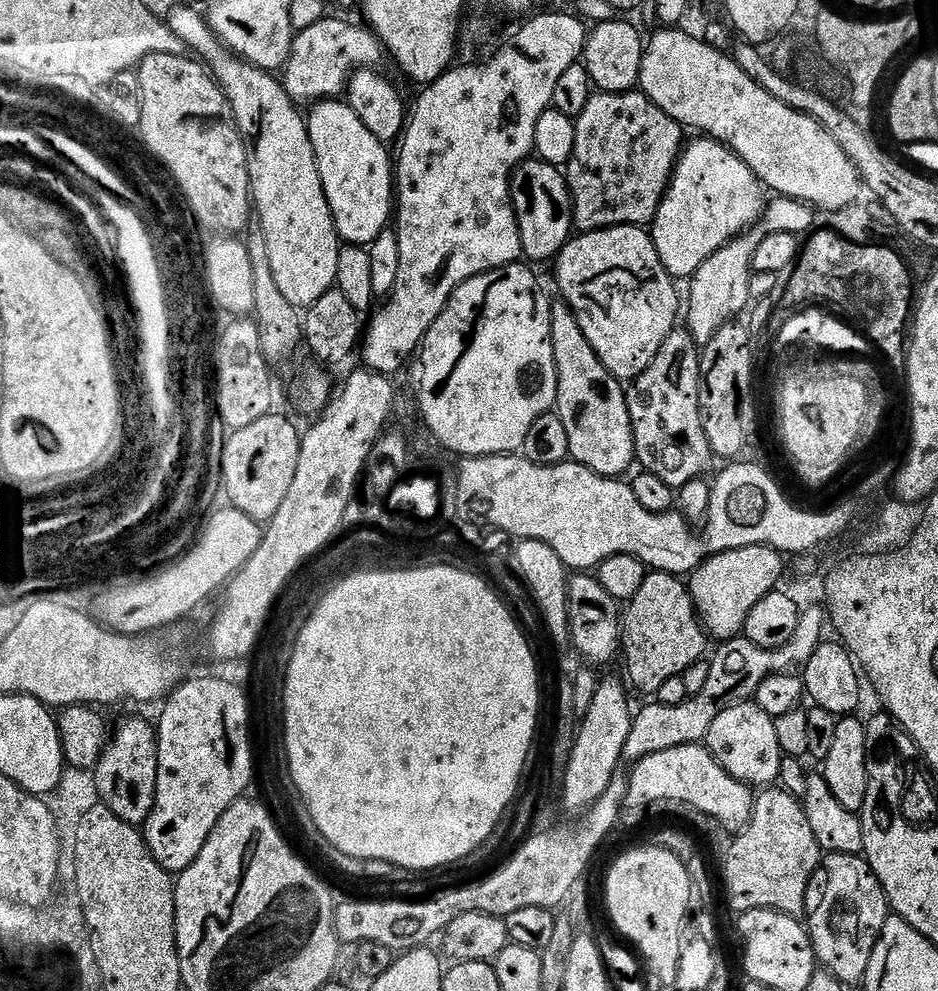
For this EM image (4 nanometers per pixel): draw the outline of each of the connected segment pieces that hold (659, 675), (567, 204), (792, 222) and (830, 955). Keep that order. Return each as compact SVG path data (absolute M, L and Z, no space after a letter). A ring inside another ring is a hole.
M649 571L638 594L627 601L622 612L622 656L628 659L627 683L640 692L655 694L667 680L683 676L690 666L705 659L708 644L710 640L696 614L689 585L681 577Z
M539 158L525 160L512 173L512 205L516 211L523 259L533 265L543 260L555 261L574 235L572 195L565 173L557 165L547 164Z
M776 196L769 199L764 214L755 227L741 236L735 236L726 246L722 246L714 255L706 258L706 262L702 262L702 266L698 266L698 270L690 277L689 284L692 285L688 288L688 296L686 292L686 316L688 312L686 327L697 345L708 344L710 338L714 338L714 334L718 334L718 330L722 330L722 326L733 323L739 317L736 315L744 307L746 307L745 309L749 307L752 300L750 282L754 275L752 263L760 243L767 238L768 234L807 233L813 227L813 225L811 226L812 215L814 215L814 209L811 204L791 200L788 196Z
M837 852L827 853L822 860L822 872L828 875L828 881L825 882L822 895L819 897L818 903L811 914L807 917L806 927L809 936L812 937L812 949L816 952L816 959L819 967L823 971L829 972L832 968L866 968L870 966L870 954L874 954L874 946L878 942L878 938L882 934L882 926L888 921L890 915L890 905L888 896L884 893L884 888L878 882L878 878L872 872L872 868L863 855L851 856L850 854L838 854ZM832 894L848 894L852 898L862 898L858 902L866 902L866 906L874 908L874 928L868 932L862 932L860 940L846 944L844 936L834 936L826 930L826 904L832 898ZM870 902L870 904L868 904ZM860 942L860 944L858 944ZM848 946L848 948L846 948Z

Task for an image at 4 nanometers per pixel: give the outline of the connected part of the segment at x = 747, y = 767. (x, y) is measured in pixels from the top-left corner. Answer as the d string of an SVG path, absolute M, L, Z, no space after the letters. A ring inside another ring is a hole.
M754 702L722 710L710 725L706 747L712 757L738 782L749 786L772 786L780 779L782 753L775 729L775 719Z

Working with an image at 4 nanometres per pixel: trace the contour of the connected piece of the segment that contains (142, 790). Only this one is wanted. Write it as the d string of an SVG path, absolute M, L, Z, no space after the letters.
M130 718L124 721L113 731L108 745L96 763L94 773L94 784L97 788L99 801L106 804L107 808L116 816L121 823L143 825L152 813L153 804L156 801L157 784L157 731L140 718Z

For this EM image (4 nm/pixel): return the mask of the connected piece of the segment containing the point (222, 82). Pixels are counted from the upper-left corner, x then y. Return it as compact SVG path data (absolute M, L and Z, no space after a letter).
M180 4L166 16L166 23L182 40L185 49L212 73L234 110L234 118L238 122L240 133L244 136L245 144L248 145L248 177L252 183L254 212L258 217L260 229L266 234L266 250L270 250L270 266L274 269L274 279L278 281L282 295L294 307L307 310L335 285L338 254L342 247L340 234L336 231L336 223L322 186L314 146L310 142L307 119L302 112L300 116L301 109L297 101L290 98L283 83L273 73L265 72L244 59L239 59L225 47L208 24L203 11L195 12L194 9Z

